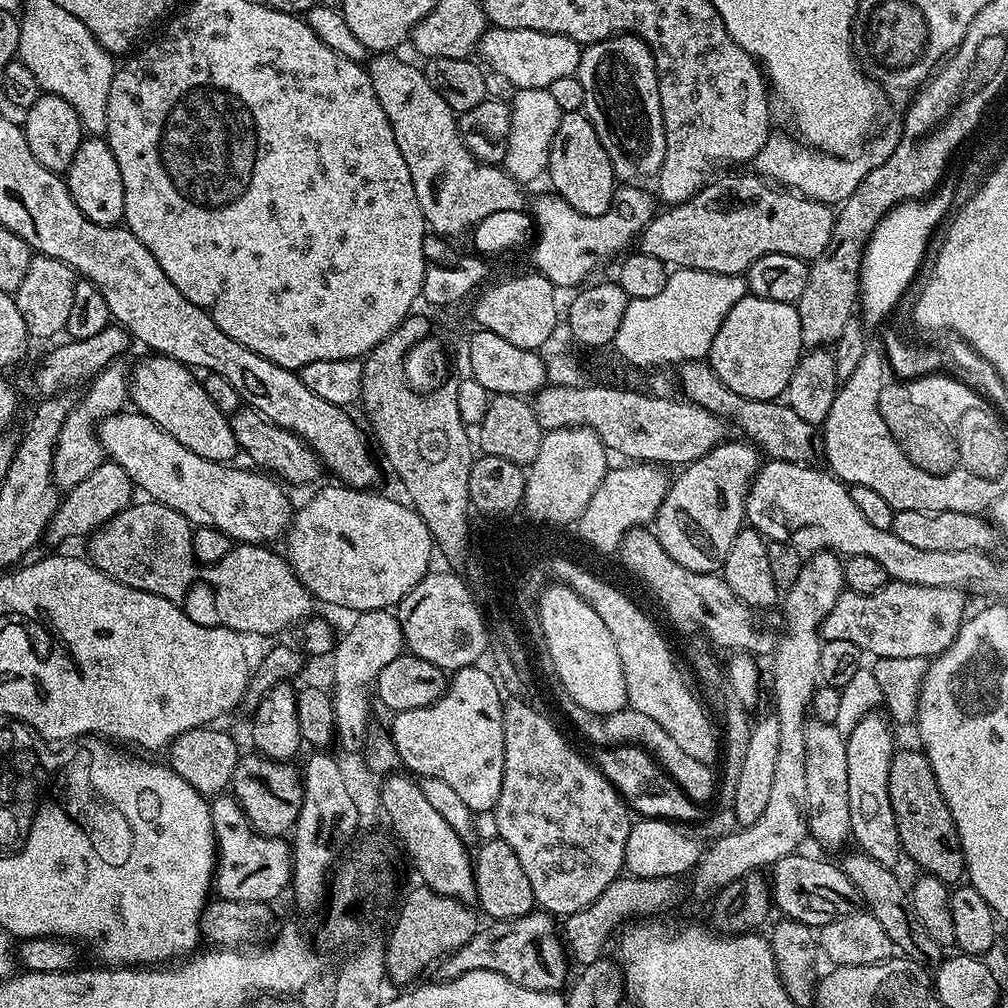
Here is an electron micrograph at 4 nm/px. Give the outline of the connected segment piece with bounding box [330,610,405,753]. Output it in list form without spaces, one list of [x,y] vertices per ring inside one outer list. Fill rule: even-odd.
[[[395,611],[362,612],[353,620],[356,621],[353,622],[352,629],[337,639],[336,647],[330,656],[330,661],[332,660],[330,691],[336,719],[335,743],[341,744],[348,752],[359,753],[370,735],[368,715],[372,712],[373,704],[370,699],[370,687],[375,685],[376,675],[382,670],[382,666],[394,662],[394,658],[402,655],[405,647],[402,626]]]

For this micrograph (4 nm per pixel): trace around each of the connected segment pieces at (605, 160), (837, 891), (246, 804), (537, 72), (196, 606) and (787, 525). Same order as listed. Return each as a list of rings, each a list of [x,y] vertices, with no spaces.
[[[583,111],[563,113],[560,125],[553,135],[549,154],[547,179],[552,179],[555,195],[561,196],[580,214],[601,216],[612,209],[618,181],[610,158]]]
[[[793,854],[782,858],[777,864],[771,865],[772,880],[770,879],[771,903],[778,909],[781,917],[797,920],[816,930],[821,927],[822,922],[836,920],[840,916],[849,916],[857,911],[858,897],[854,882],[844,873],[843,867],[839,863],[831,864],[828,860],[815,860],[812,856],[800,856]]]
[[[255,750],[249,751],[249,753],[249,756],[248,753],[241,755],[238,766],[234,766],[234,778],[230,785],[231,795],[235,796],[246,814],[246,818],[261,836],[287,837],[296,826],[296,819],[302,810],[304,801],[304,781],[301,769],[297,765],[295,768],[295,763],[271,760]]]
[[[492,26],[480,39],[478,56],[489,69],[492,67],[506,83],[513,84],[513,89],[548,89],[550,82],[555,82],[557,78],[576,75],[580,65],[581,51],[582,45],[562,34]]]
[[[133,502],[110,522],[97,528],[87,537],[87,559],[95,568],[110,578],[130,586],[134,590],[149,592],[166,598],[183,608],[184,613],[194,622],[207,628],[228,628],[252,636],[276,636],[287,628],[295,629],[301,622],[313,615],[314,597],[296,576],[291,564],[283,555],[271,552],[263,544],[237,543],[217,564],[200,564],[196,561],[192,545],[192,525],[178,510],[155,502]]]
[[[765,459],[748,488],[744,507],[747,523],[769,541],[777,540],[792,544],[804,554],[825,550],[835,552],[844,558],[866,554],[866,558],[874,558],[874,562],[880,563],[882,570],[886,570],[886,574],[892,580],[939,588],[954,588],[952,580],[964,580],[964,584],[976,584],[976,588],[984,588],[984,584],[988,584],[988,580],[984,580],[984,560],[980,560],[980,568],[976,568],[976,576],[972,576],[972,560],[976,560],[976,556],[956,556],[956,560],[952,560],[952,556],[948,556],[950,550],[943,550],[944,556],[940,556],[940,550],[936,550],[936,556],[924,556],[924,550],[918,550],[918,546],[910,546],[907,542],[902,542],[902,538],[898,538],[893,532],[878,530],[878,526],[873,526],[854,507],[854,502],[848,493],[849,485],[837,480],[823,467],[820,467],[821,469],[814,467],[811,463],[795,464],[794,461]]]

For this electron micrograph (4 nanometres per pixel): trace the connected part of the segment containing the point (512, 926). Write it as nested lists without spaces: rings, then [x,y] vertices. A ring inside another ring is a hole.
[[[534,910],[522,918],[485,923],[485,928],[483,925],[474,934],[474,938],[470,938],[470,942],[466,942],[435,965],[434,972],[437,972],[440,980],[453,980],[475,968],[490,970],[494,974],[510,978],[510,982],[518,986],[524,986],[524,982],[518,982],[520,976],[524,980],[526,974],[544,974],[546,980],[554,980],[546,982],[544,992],[550,992],[550,986],[563,989],[566,984],[564,971],[567,970],[569,961],[566,959],[565,942],[558,931],[558,924],[555,923],[557,921],[543,910]]]

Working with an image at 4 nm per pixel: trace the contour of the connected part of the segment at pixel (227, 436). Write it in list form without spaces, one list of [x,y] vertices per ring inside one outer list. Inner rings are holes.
[[[148,354],[145,357],[130,372],[130,400],[135,411],[150,418],[159,428],[166,430],[166,434],[178,438],[186,450],[194,450],[194,454],[202,454],[202,458],[231,461],[238,447],[230,419],[214,406],[214,402],[210,402],[201,377],[169,356]]]

